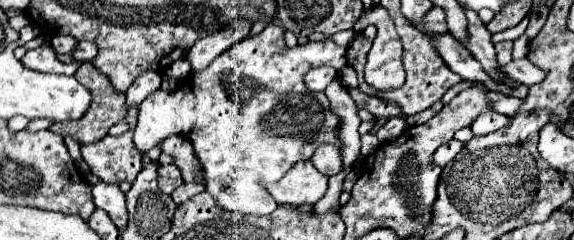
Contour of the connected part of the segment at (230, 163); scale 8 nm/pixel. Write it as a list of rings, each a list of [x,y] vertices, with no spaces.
[[[270,23],[262,33],[240,39],[218,55],[206,69],[190,73],[178,83],[176,91],[158,89],[142,101],[138,107],[138,125],[134,129],[134,143],[140,151],[148,151],[162,143],[166,137],[182,135],[194,145],[194,153],[202,165],[204,187],[214,197],[216,205],[226,211],[268,215],[278,203],[266,191],[266,183],[278,181],[290,167],[300,159],[310,159],[318,145],[332,143],[340,147],[338,129],[340,117],[330,111],[330,103],[324,93],[314,93],[314,99],[306,99],[304,73],[312,67],[330,66],[339,71],[347,64],[344,47],[326,41],[311,41],[306,45],[296,45],[292,49],[284,43],[284,33],[280,27]]]

